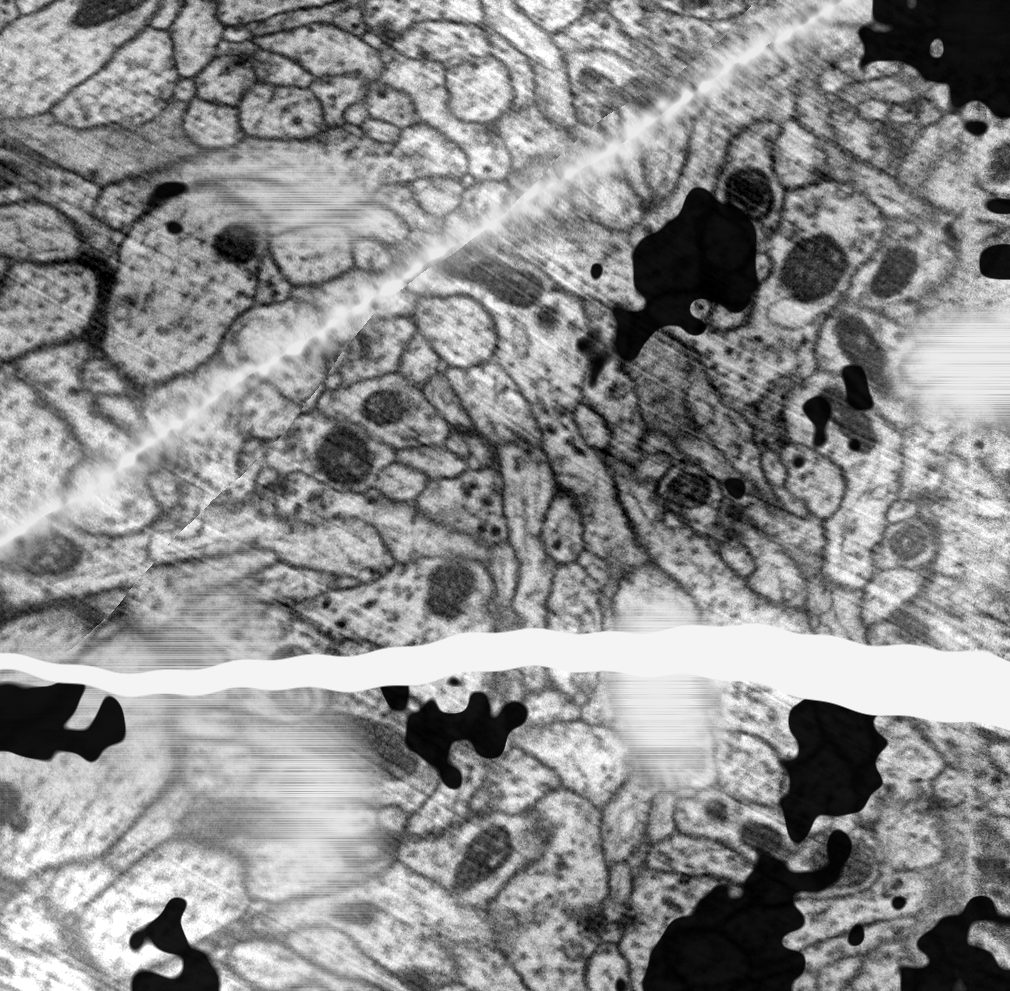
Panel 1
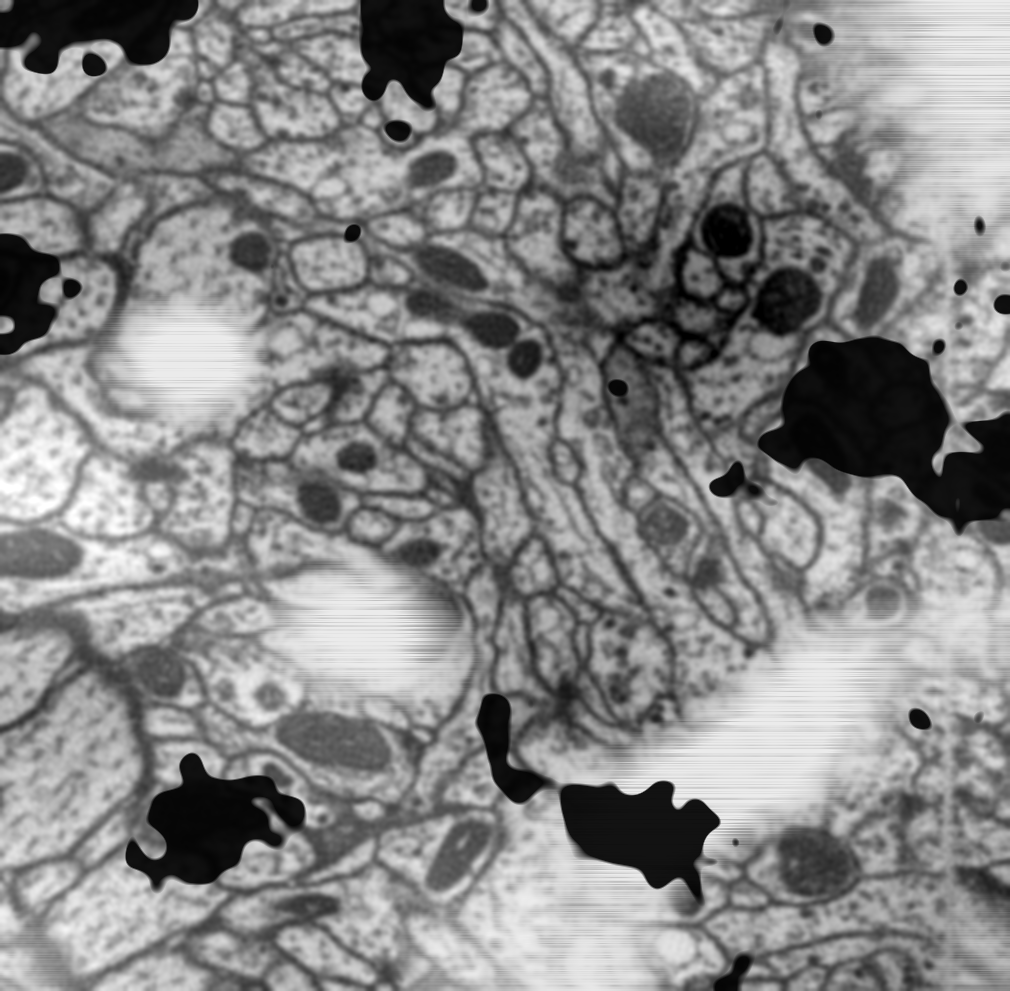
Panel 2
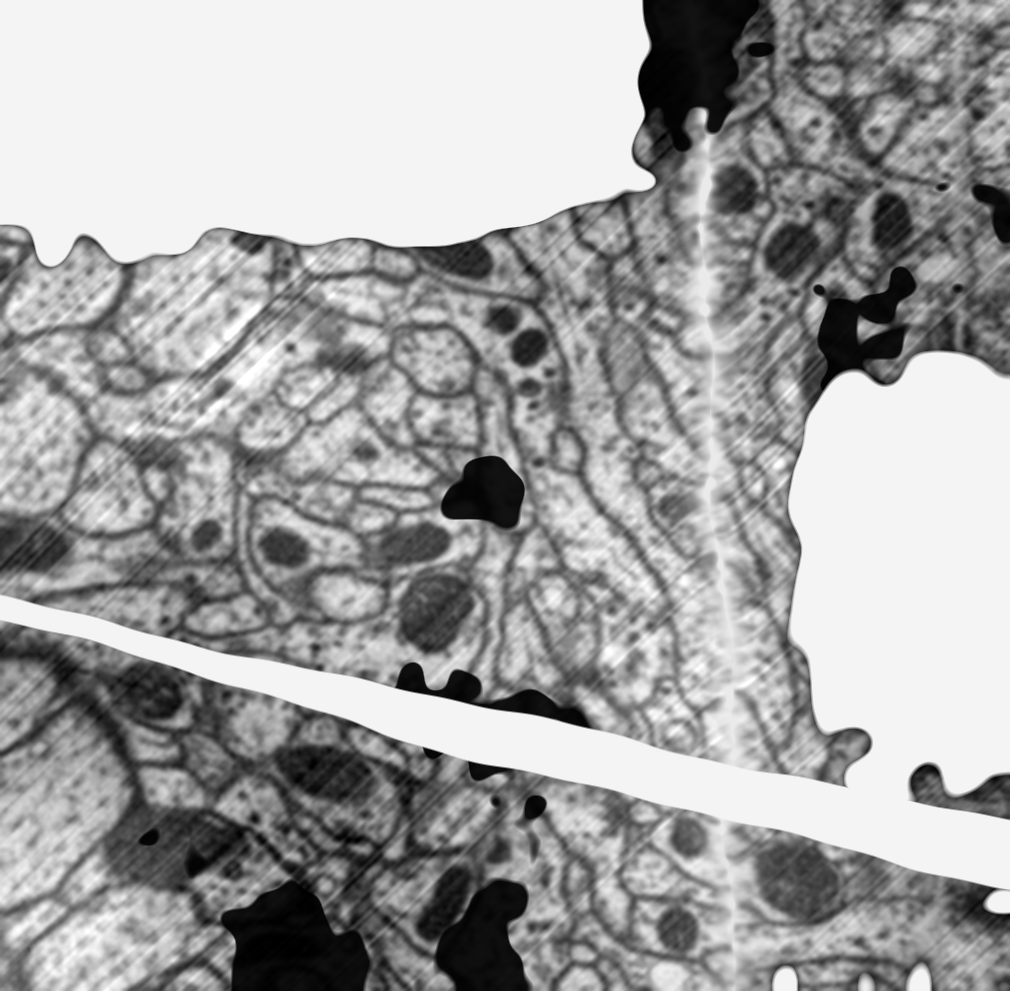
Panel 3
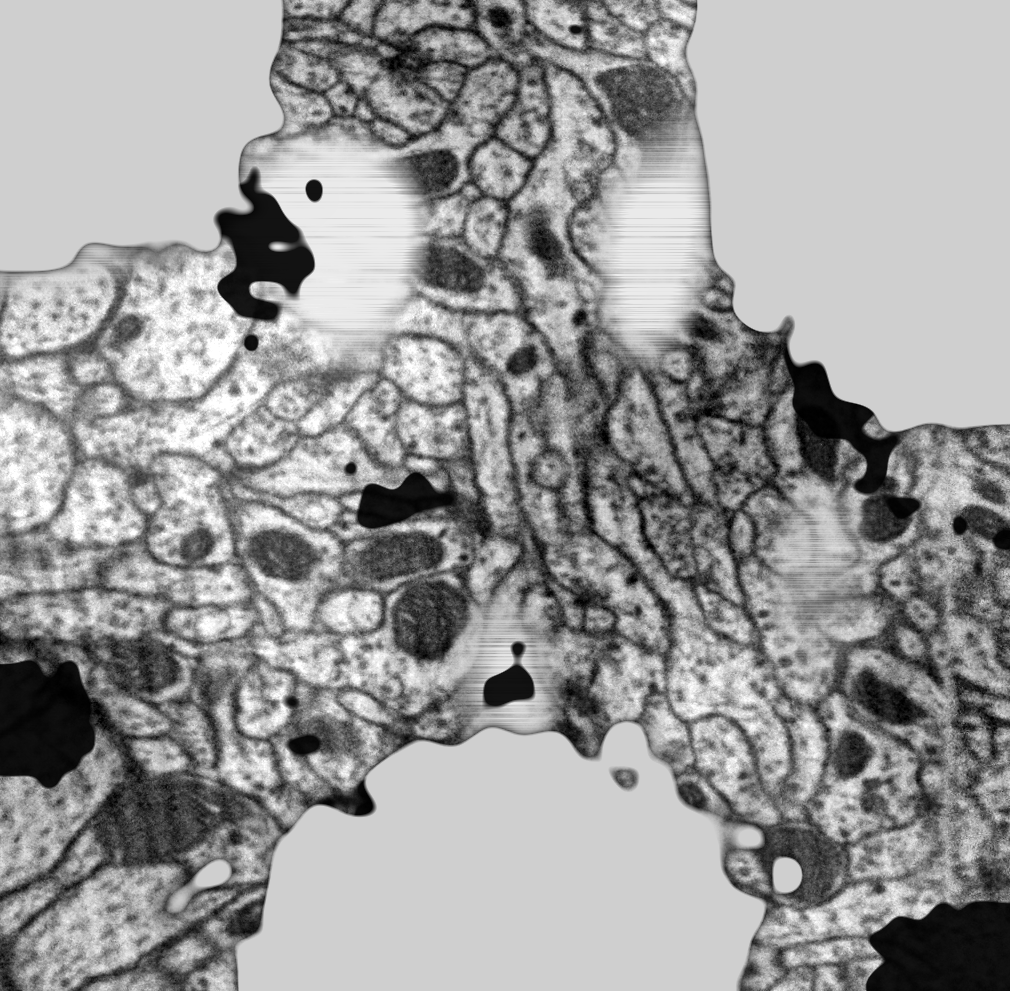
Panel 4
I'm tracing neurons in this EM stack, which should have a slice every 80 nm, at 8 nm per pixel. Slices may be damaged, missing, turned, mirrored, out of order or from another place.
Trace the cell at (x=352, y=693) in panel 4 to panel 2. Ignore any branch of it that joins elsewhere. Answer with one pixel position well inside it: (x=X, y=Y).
(x=378, y=709)

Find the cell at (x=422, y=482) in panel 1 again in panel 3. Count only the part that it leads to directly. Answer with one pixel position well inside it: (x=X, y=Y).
(x=366, y=519)

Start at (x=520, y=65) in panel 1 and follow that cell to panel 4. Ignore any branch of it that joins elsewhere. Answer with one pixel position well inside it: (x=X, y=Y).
(x=501, y=13)

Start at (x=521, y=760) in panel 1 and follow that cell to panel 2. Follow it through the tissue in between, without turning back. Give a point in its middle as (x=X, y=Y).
(x=484, y=777)

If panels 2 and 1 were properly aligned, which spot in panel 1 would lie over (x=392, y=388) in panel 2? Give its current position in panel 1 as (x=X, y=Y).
(x=415, y=341)

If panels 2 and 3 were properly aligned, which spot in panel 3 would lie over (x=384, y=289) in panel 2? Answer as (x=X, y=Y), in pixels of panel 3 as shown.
(x=391, y=273)

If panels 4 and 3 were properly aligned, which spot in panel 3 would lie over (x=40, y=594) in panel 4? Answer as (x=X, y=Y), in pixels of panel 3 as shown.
(x=43, y=593)

